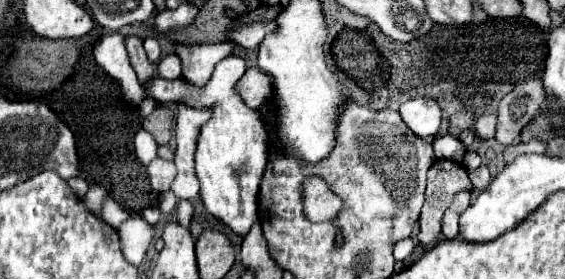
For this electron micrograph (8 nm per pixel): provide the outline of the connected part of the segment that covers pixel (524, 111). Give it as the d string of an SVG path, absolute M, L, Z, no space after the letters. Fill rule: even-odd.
M530 78L518 84L508 96L500 100L498 128L494 138L502 146L510 146L510 142L514 142L520 136L522 128L534 118L542 100L544 100L544 88L540 78Z

